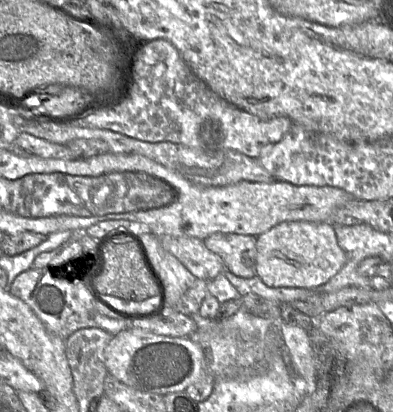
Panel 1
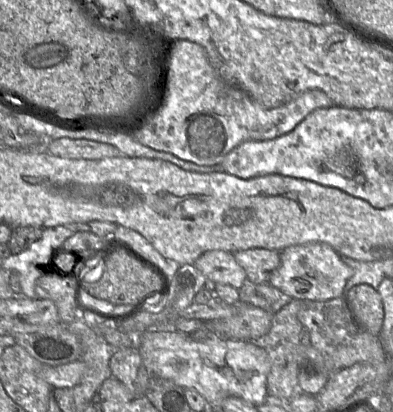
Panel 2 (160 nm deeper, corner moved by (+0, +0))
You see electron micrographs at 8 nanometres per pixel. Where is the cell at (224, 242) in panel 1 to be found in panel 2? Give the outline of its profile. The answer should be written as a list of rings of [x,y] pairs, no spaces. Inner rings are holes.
[[[253,248],[234,252],[237,263],[245,270],[247,280],[261,284],[268,282],[273,271],[280,264],[280,251]]]

